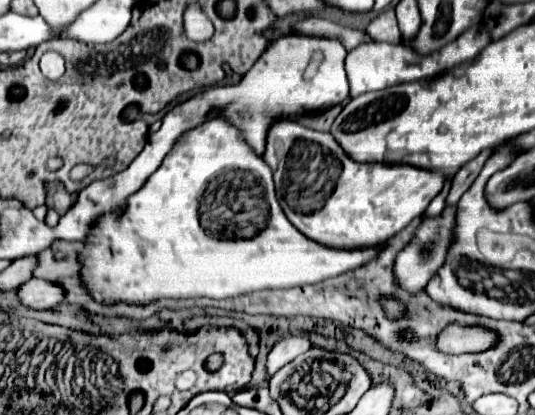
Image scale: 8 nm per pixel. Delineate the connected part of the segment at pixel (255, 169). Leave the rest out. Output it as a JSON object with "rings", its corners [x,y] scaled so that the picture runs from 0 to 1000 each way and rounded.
{"rings":[[[400,287],[336,330],[321,373],[314,373],[277,441],[239,480],[224,518],[217,508],[179,537],[176,557],[157,576],[150,629],[157,634],[153,667],[179,720],[198,730],[236,725],[269,735],[303,716],[426,720],[486,696],[538,696],[594,682],[688,639],[718,595],[721,590],[714,586],[647,605],[579,581],[523,504],[508,412],[493,383],[479,378],[479,369],[456,349],[449,320],[434,311],[434,301],[419,287]]]}

